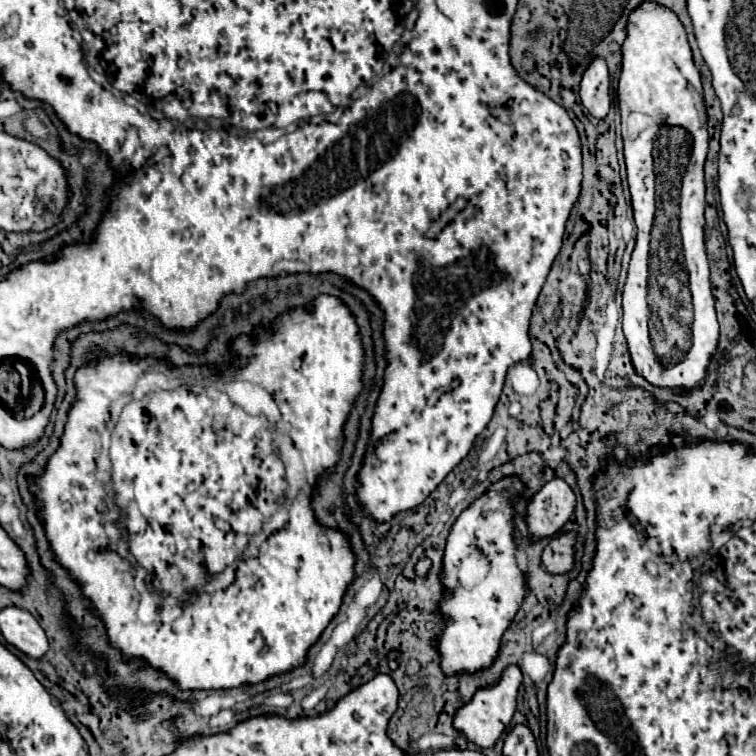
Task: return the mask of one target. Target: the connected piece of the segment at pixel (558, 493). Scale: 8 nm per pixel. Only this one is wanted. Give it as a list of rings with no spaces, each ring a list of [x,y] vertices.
[[[553,478],[535,492],[525,506],[525,524],[533,542],[555,536],[575,508],[575,494],[561,480]]]

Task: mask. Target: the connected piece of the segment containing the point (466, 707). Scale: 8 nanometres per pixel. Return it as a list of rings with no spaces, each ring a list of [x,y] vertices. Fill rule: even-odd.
[[[507,666],[501,672],[499,682],[487,688],[479,688],[469,704],[463,704],[453,716],[453,728],[461,730],[469,742],[477,748],[493,748],[501,734],[511,726],[511,718],[517,712],[517,690],[522,684],[523,676],[517,666]],[[475,700],[475,702],[473,702]]]

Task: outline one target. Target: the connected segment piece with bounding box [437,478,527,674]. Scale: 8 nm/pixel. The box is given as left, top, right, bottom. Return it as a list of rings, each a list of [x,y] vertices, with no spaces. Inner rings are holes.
[[[517,478],[497,482],[487,494],[483,494],[475,504],[471,504],[457,518],[447,538],[447,548],[445,548],[445,558],[443,558],[443,582],[447,584],[447,588],[455,590],[453,592],[455,600],[443,600],[441,604],[441,614],[447,618],[447,626],[439,638],[437,648],[441,654],[441,668],[445,674],[475,672],[475,670],[487,668],[495,658],[503,630],[511,624],[523,596],[527,594],[525,574],[519,570],[517,560],[515,560],[515,544],[511,536],[513,510],[509,504],[505,504],[499,510],[485,510],[485,504],[497,496],[497,492],[505,486],[505,482],[513,482],[519,486]],[[473,550],[479,550],[489,562],[487,578],[481,582],[481,588],[471,588],[467,592],[463,590],[461,594],[457,594],[459,568]]]

